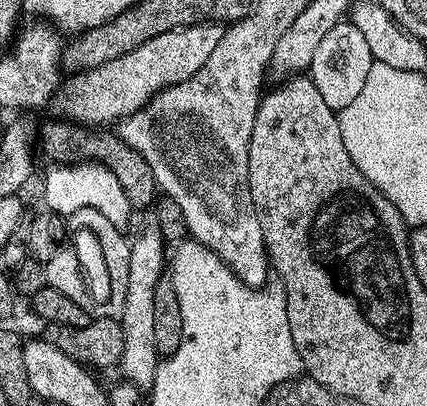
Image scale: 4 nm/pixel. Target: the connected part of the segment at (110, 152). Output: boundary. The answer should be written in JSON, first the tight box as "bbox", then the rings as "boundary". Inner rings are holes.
{"bbox":[39,118,157,205],"boundary":[[[66,118],[51,119],[39,133],[43,137],[43,151],[49,158],[55,159],[56,164],[66,165],[69,163],[99,163],[103,167],[108,167],[121,181],[121,185],[127,191],[132,204],[139,205],[139,202],[147,203],[151,198],[154,200],[157,195],[155,178],[151,172],[151,167],[133,148],[120,139],[118,134],[109,132],[107,129],[92,129],[90,126]]]}

